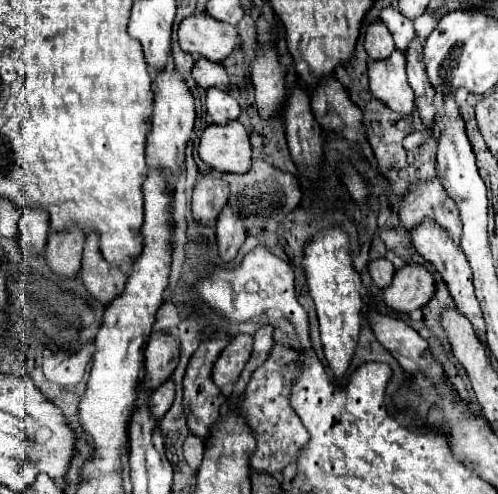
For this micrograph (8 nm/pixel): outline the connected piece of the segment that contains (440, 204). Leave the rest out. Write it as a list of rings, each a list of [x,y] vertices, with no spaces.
[[[438,179],[410,187],[408,195],[400,203],[398,217],[408,231],[412,231],[424,219],[436,221],[448,233],[448,237],[460,245],[462,223],[458,223],[458,209],[446,191],[442,191]]]

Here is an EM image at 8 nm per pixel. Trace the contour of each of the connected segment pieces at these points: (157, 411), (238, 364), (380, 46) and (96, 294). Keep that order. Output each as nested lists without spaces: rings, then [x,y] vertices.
[[[172,379],[162,383],[162,387],[158,387],[158,391],[150,393],[150,413],[156,419],[156,423],[172,407],[172,401],[174,401],[174,383],[172,383]]]
[[[238,335],[226,345],[218,361],[214,363],[214,371],[212,371],[212,379],[220,389],[234,383],[240,377],[246,361],[250,359],[250,351],[252,351],[250,335]]]
[[[382,21],[368,23],[364,35],[364,49],[370,55],[370,59],[384,59],[386,55],[390,55],[390,51],[394,51],[392,35]]]
[[[94,235],[86,239],[80,277],[86,291],[102,305],[112,303],[122,293],[126,283],[124,273],[114,271],[114,267],[110,267],[102,255],[98,255],[98,239],[94,239]]]

